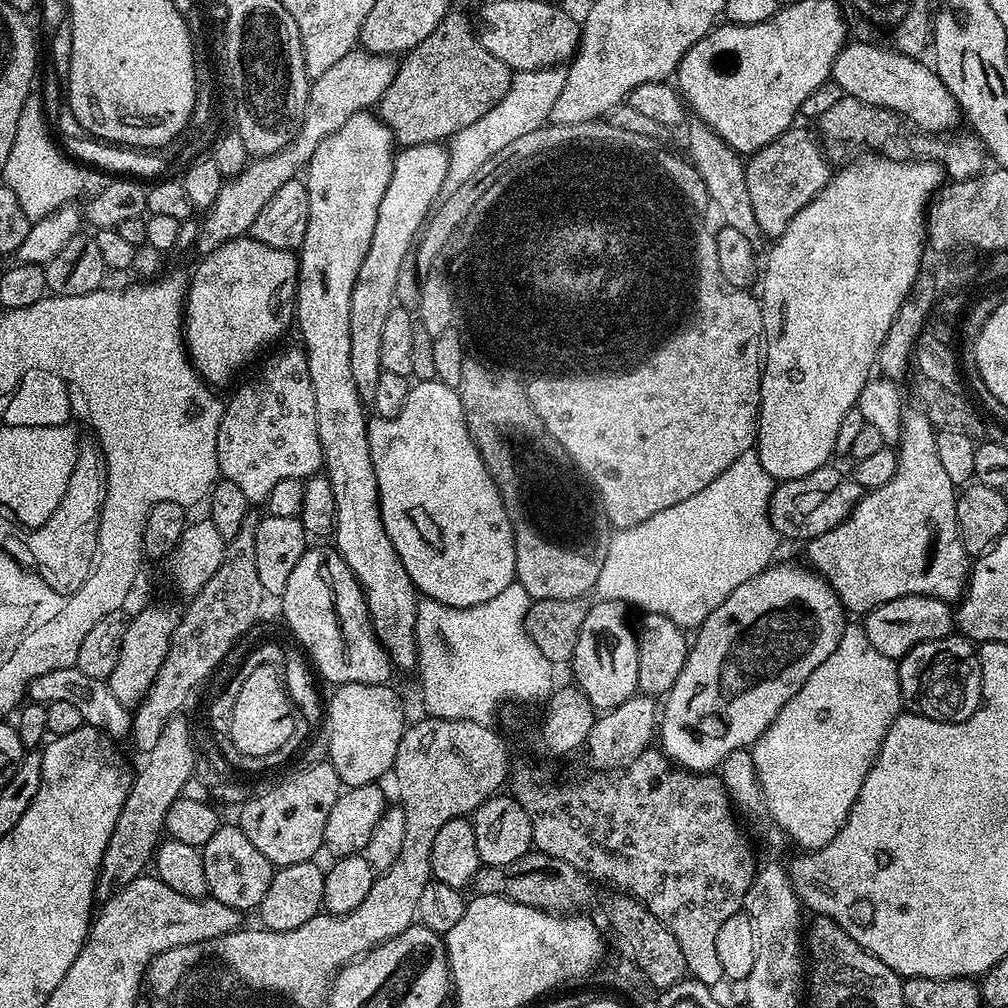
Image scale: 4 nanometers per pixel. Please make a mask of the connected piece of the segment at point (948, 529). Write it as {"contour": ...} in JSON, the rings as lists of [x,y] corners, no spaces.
{"contour":[[[909,407],[901,418],[898,470],[894,470],[894,478],[890,478],[886,486],[865,491],[852,515],[834,526],[834,530],[826,530],[826,534],[807,541],[807,563],[836,591],[849,613],[866,614],[903,596],[933,596],[939,600],[956,602],[968,587],[970,557],[958,530],[958,488],[950,482],[938,458],[937,431],[923,408]]]}

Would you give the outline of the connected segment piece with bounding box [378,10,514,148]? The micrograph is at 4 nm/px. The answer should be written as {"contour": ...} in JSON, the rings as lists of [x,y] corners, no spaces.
{"contour":[[[449,11],[438,22],[438,30],[418,42],[397,63],[394,82],[382,94],[378,115],[392,131],[397,145],[409,148],[447,141],[458,130],[478,122],[510,90],[512,69],[482,46],[473,25],[471,28],[467,18],[456,11]]]}

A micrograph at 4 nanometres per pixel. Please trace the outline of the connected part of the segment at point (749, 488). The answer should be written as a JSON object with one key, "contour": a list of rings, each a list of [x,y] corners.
{"contour":[[[755,451],[738,457],[706,490],[698,490],[686,502],[678,502],[678,506],[670,506],[666,510],[658,510],[646,522],[638,522],[638,526],[621,528],[613,531],[609,538],[609,549],[606,560],[599,571],[594,589],[601,600],[620,600],[629,606],[637,604],[641,613],[653,612],[669,616],[679,628],[695,630],[742,582],[758,574],[773,563],[778,537],[776,528],[768,517],[770,498],[774,491],[774,481],[766,470],[762,470],[762,462]]]}

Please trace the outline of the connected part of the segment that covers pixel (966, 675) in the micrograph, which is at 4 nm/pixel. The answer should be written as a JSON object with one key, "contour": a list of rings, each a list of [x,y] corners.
{"contour":[[[938,638],[934,642],[922,642],[914,646],[898,661],[900,699],[907,711],[915,712],[931,720],[964,720],[980,709],[982,700],[982,666],[977,645],[967,638],[957,639],[956,649],[948,660],[956,668],[943,668],[944,656],[940,648],[948,647],[949,638]]]}

